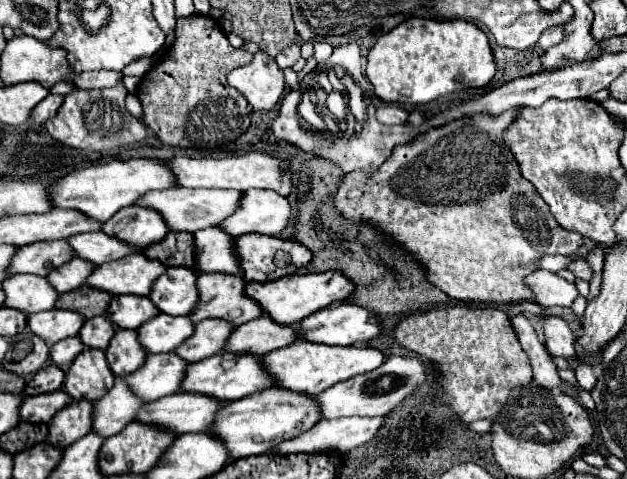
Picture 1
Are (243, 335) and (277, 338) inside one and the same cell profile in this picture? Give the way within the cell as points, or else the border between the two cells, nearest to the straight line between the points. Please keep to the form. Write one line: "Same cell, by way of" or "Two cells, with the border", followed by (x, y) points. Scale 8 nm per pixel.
Same cell, by way of (260, 337)

